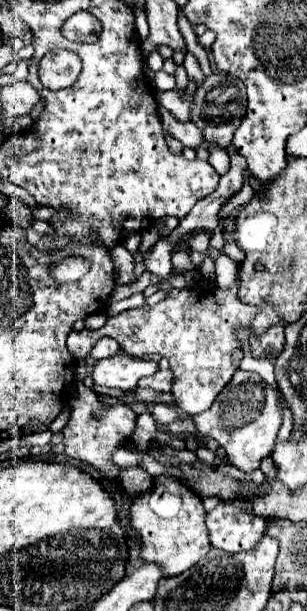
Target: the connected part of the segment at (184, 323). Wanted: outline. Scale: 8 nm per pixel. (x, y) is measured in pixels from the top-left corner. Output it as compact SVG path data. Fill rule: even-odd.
M236 275L230 289L220 289L216 283L200 277L186 289L172 289L158 305L146 305L108 317L100 333L114 337L132 357L144 357L146 353L166 357L174 373L172 395L176 405L180 411L194 417L212 405L216 395L238 371L238 363L232 359L234 351L244 351L244 345L248 345L254 359L276 359L284 349L286 323L280 321L268 327L262 335L254 335L252 319L256 317L258 307L240 301L238 289L240 275ZM238 329L248 333L246 343L238 339Z

